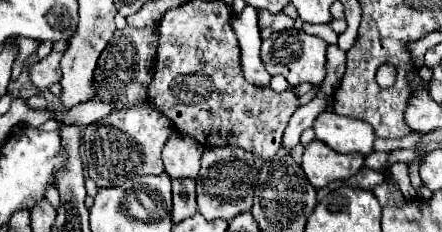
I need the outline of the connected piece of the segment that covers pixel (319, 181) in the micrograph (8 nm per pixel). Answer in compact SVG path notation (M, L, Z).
M315 138L305 146L301 168L307 180L319 190L333 180L345 180L357 174L363 168L363 160L361 154L339 154Z

